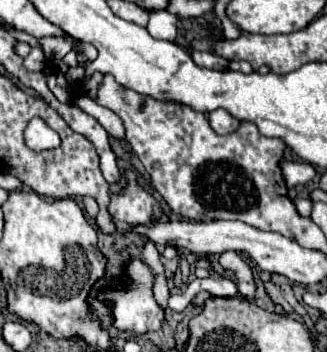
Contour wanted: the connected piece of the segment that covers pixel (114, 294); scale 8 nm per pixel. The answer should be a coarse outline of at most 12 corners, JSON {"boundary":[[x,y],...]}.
{"boundary":[[130,260],[130,284],[106,290],[114,326],[144,334],[160,330],[164,310],[152,296],[152,270]]}

